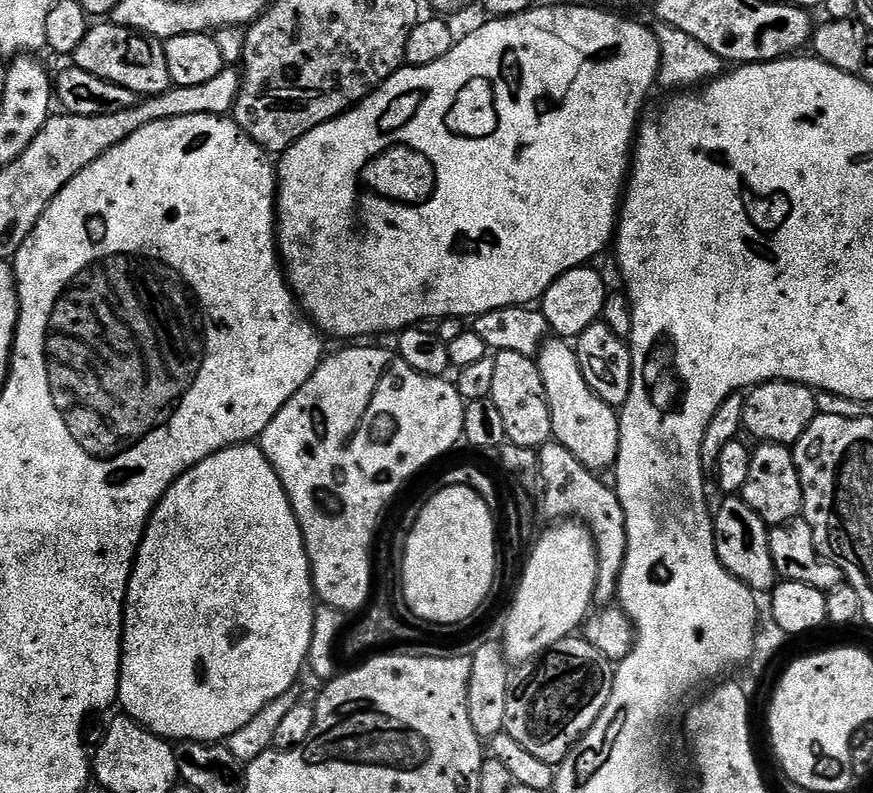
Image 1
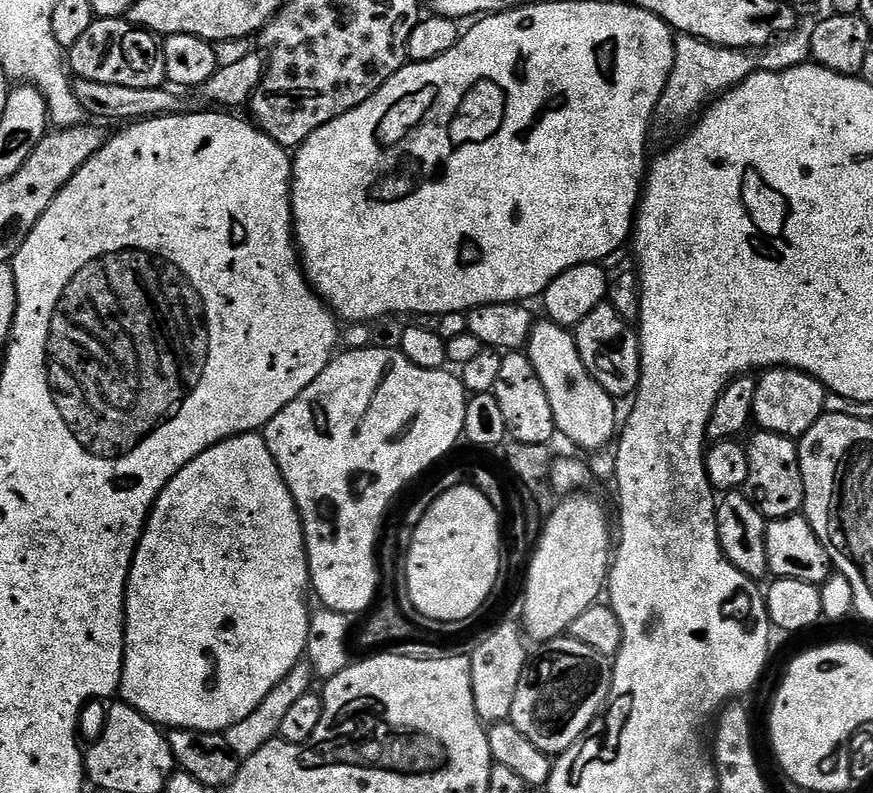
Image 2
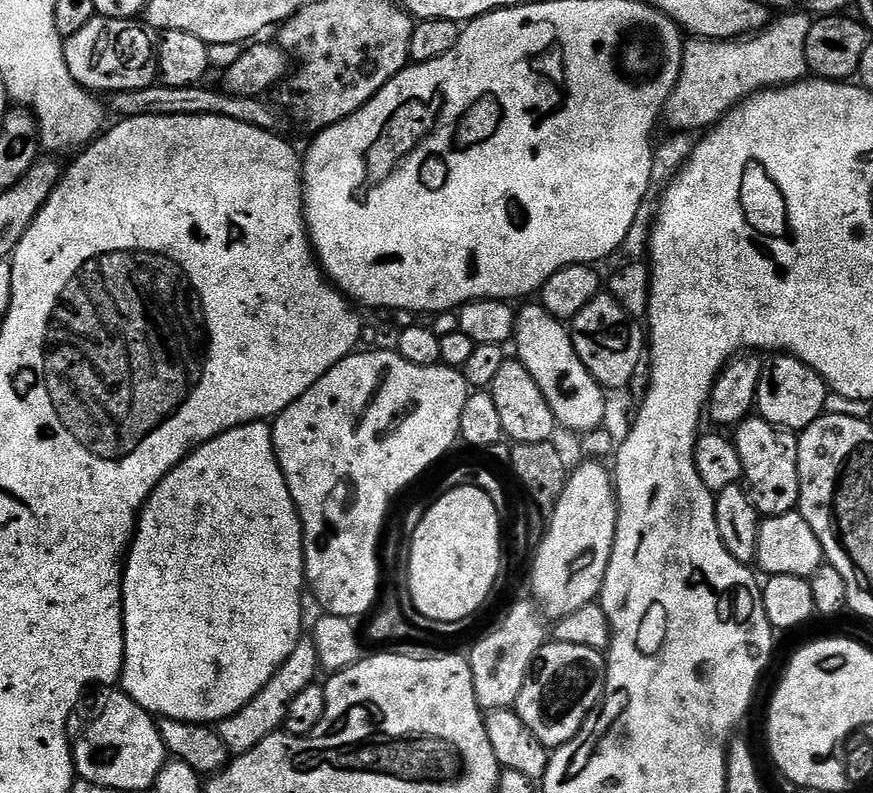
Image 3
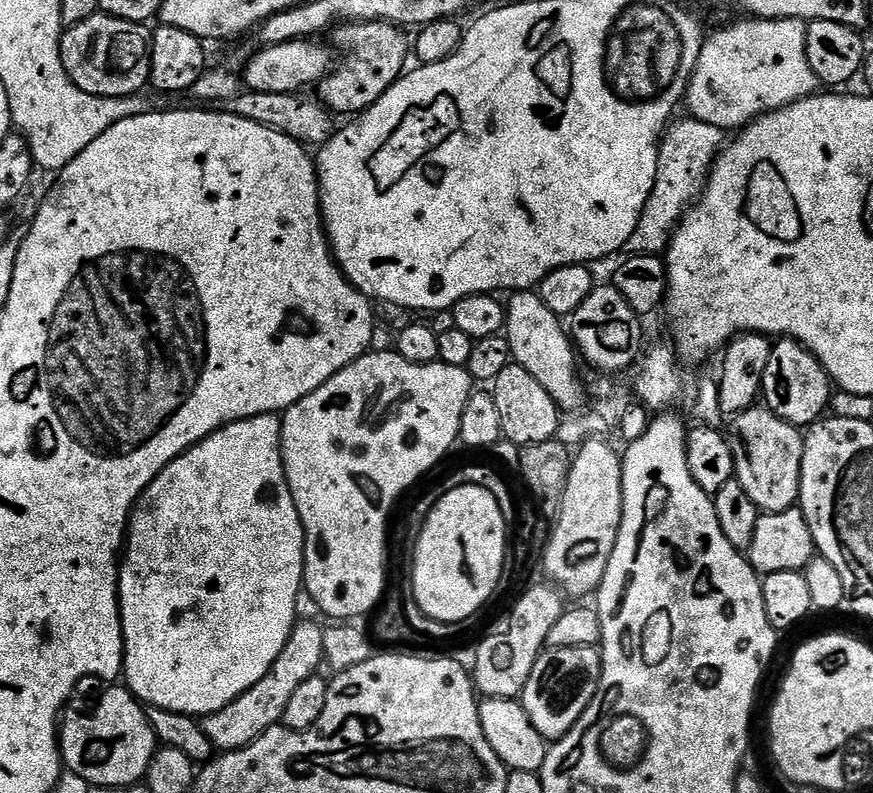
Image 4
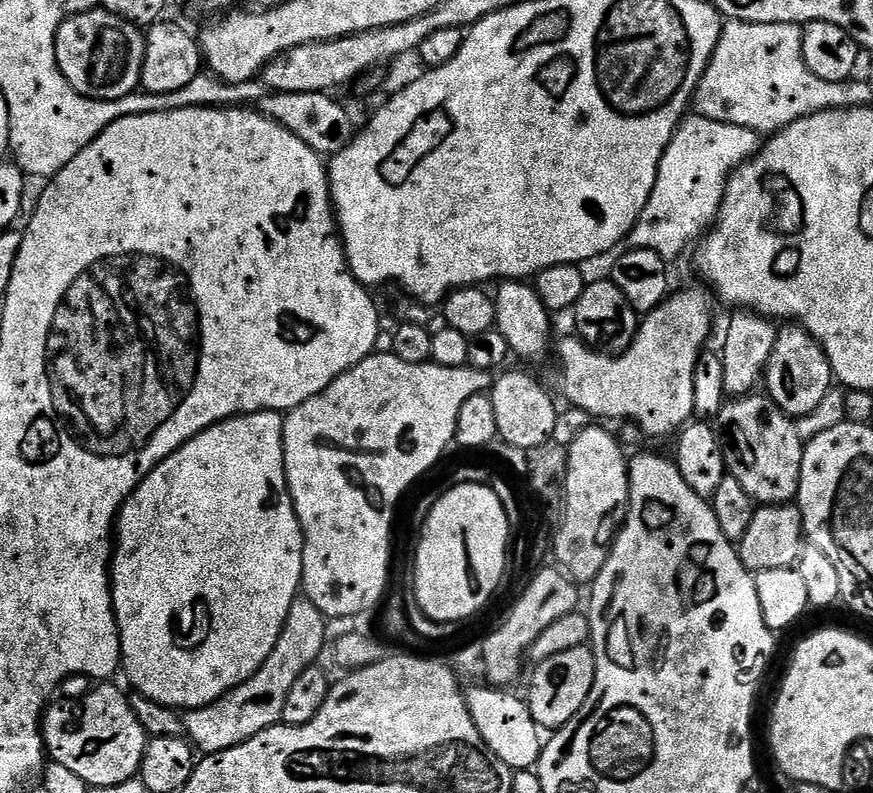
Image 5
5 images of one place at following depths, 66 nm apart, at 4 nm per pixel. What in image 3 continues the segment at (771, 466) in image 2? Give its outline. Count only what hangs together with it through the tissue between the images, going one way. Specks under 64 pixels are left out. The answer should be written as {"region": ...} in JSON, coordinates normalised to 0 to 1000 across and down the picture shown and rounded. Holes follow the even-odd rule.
{"region":[[[858,527],[842,536],[841,559],[852,589],[851,609],[858,631],[872,652],[895,651],[908,644],[916,633],[914,598],[914,550],[900,540],[888,540],[882,532]]]}

